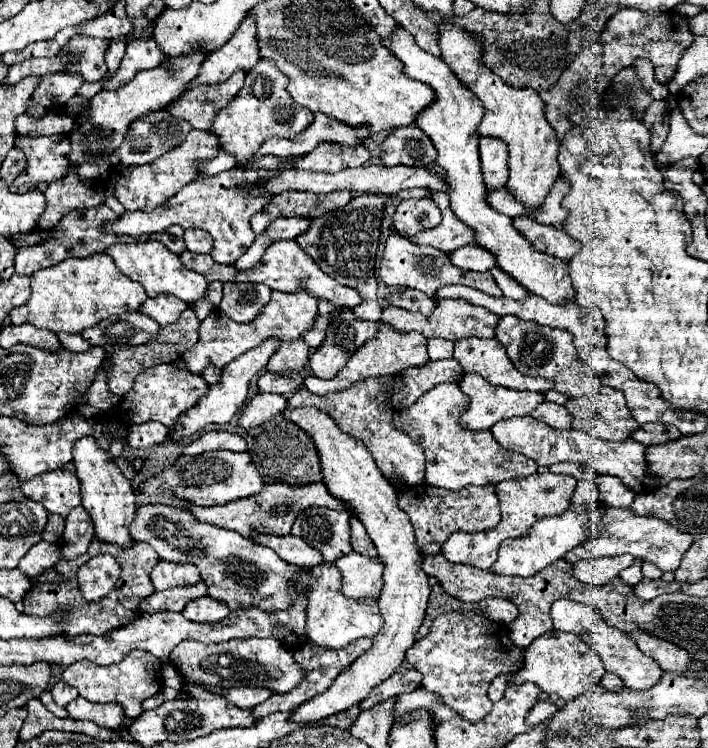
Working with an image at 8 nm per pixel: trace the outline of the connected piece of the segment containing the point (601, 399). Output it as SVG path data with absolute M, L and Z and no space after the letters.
M603 386L593 396L569 400L573 428L585 430L603 440L625 440L637 430L637 420L629 414L625 396L619 390Z

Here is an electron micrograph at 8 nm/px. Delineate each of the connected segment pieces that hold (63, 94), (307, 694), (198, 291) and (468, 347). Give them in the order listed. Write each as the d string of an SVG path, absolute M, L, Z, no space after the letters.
M69 72L45 74L41 76L41 84L35 88L33 98L43 108L51 110L51 108L63 106L71 96L75 96L81 84L83 84L81 74L69 74Z
M359 638L359 640L351 642L349 646L345 646L345 650L341 650L341 652L345 652L345 656L339 656L339 652L333 652L333 650L329 650L329 648L321 648L321 646L311 644L311 642L305 642L303 646L299 646L299 648L293 652L295 662L305 670L303 682L301 682L297 688L293 688L291 692L275 694L275 696L271 696L269 700L265 700L263 704L255 706L255 708L251 710L253 718L259 720L265 718L265 716L269 716L269 714L273 714L273 712L279 712L279 710L281 710L281 712L291 712L293 708L301 706L305 700L315 698L317 694L321 694L323 690L327 690L327 688L333 684L333 680L337 678L337 674L339 674L343 668L347 668L355 658L359 658L365 650L369 650L371 644L373 644L373 638Z
M147 240L147 242L135 242L135 244L115 244L107 248L107 254L115 260L119 270L129 276L131 280L139 282L149 298L155 298L157 294L175 294L187 304L193 304L197 298L201 298L207 290L207 280L199 276L197 272L191 272L183 268L181 260L177 254L167 250L161 242L157 240Z
M463 338L455 342L455 360L459 360L465 372L477 372L495 386L535 392L553 388L553 380L523 376L507 358L503 344L495 338Z

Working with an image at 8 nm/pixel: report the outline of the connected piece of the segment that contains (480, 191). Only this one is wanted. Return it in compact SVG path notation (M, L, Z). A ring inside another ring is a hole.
M397 28L393 32L391 42L389 42L389 50L403 62L407 76L429 84L439 96L439 100L435 100L435 104L431 104L431 108L427 108L427 112L423 112L423 116L419 116L417 126L431 138L435 150L439 152L437 164L445 172L443 178L449 188L449 192L447 192L449 202L451 202L449 206L463 224L467 224L469 228L475 230L475 244L479 244L481 248L491 252L497 260L497 266L505 274L515 278L529 292L535 292L537 296L545 298L551 304L561 304L563 300L575 302L577 292L571 284L571 278L567 272L567 262L563 262L555 256L535 252L531 248L531 244L527 244L527 240L523 240L523 236L519 236L519 232L515 232L515 228L511 228L511 218L495 212L487 202L487 188L483 184L481 166L479 166L479 136L477 136L477 126L483 118L481 102L475 98L475 94L465 90L455 80L455 74L447 68L443 58L423 52L415 44L413 36L409 32L405 32L403 28Z

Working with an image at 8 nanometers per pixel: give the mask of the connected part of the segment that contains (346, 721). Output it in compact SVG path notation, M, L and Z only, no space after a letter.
M355 704L355 706L351 706L351 708L345 710L345 712L339 712L339 714L329 716L327 720L315 722L313 726L331 726L331 728L339 728L339 730L343 730L343 732L349 732L349 728L355 724L355 720L357 720L359 714L361 714L359 704Z

